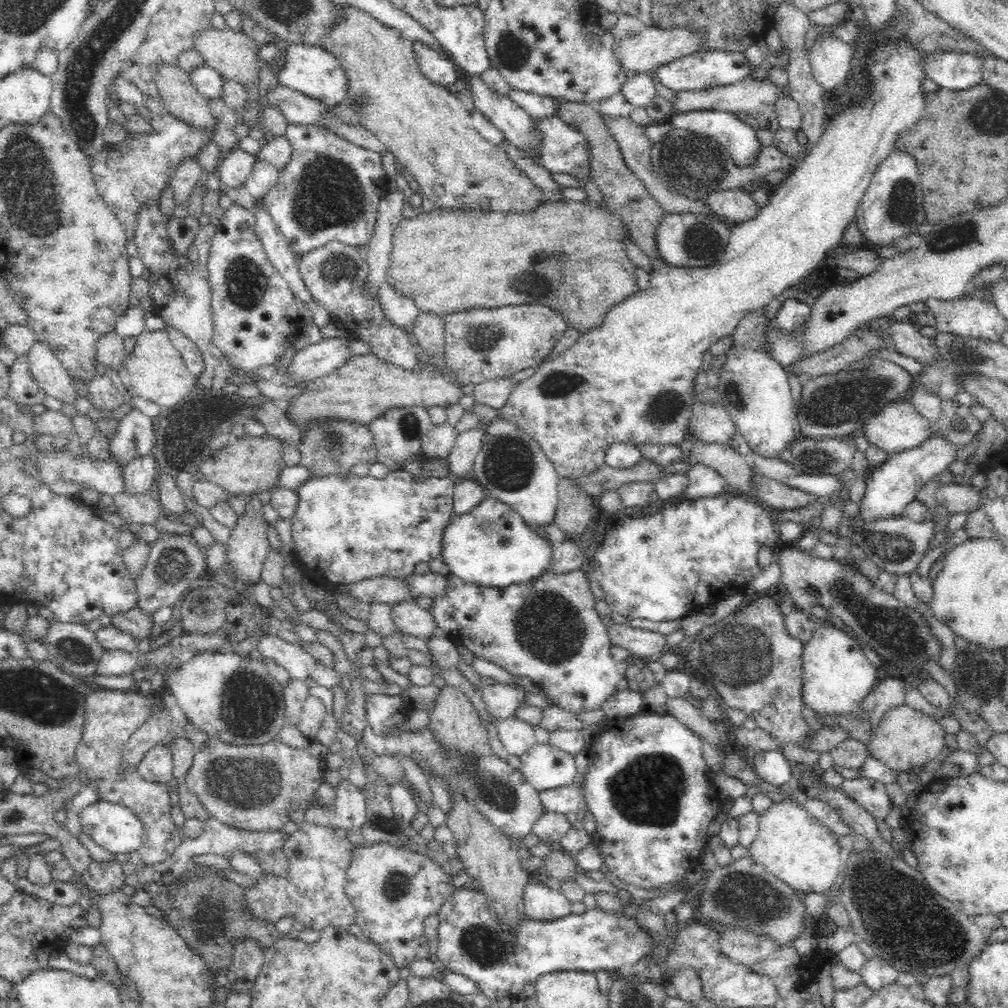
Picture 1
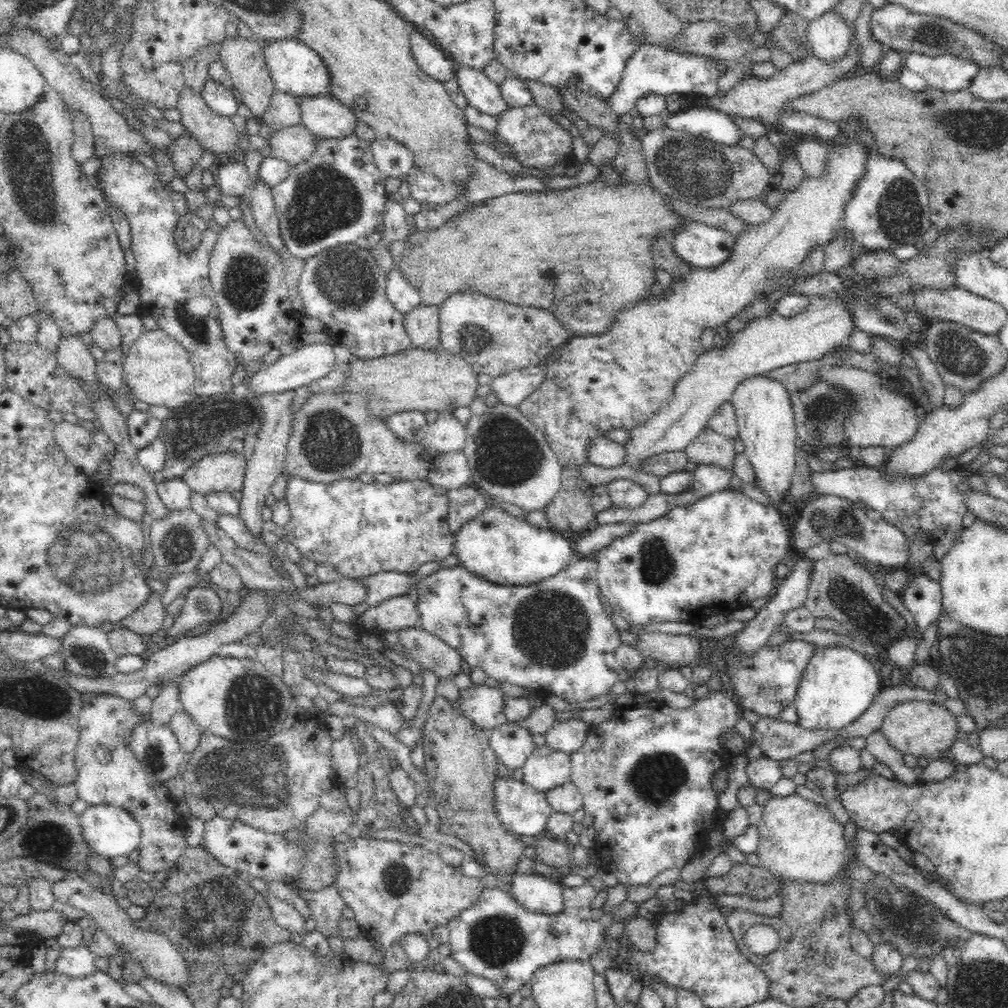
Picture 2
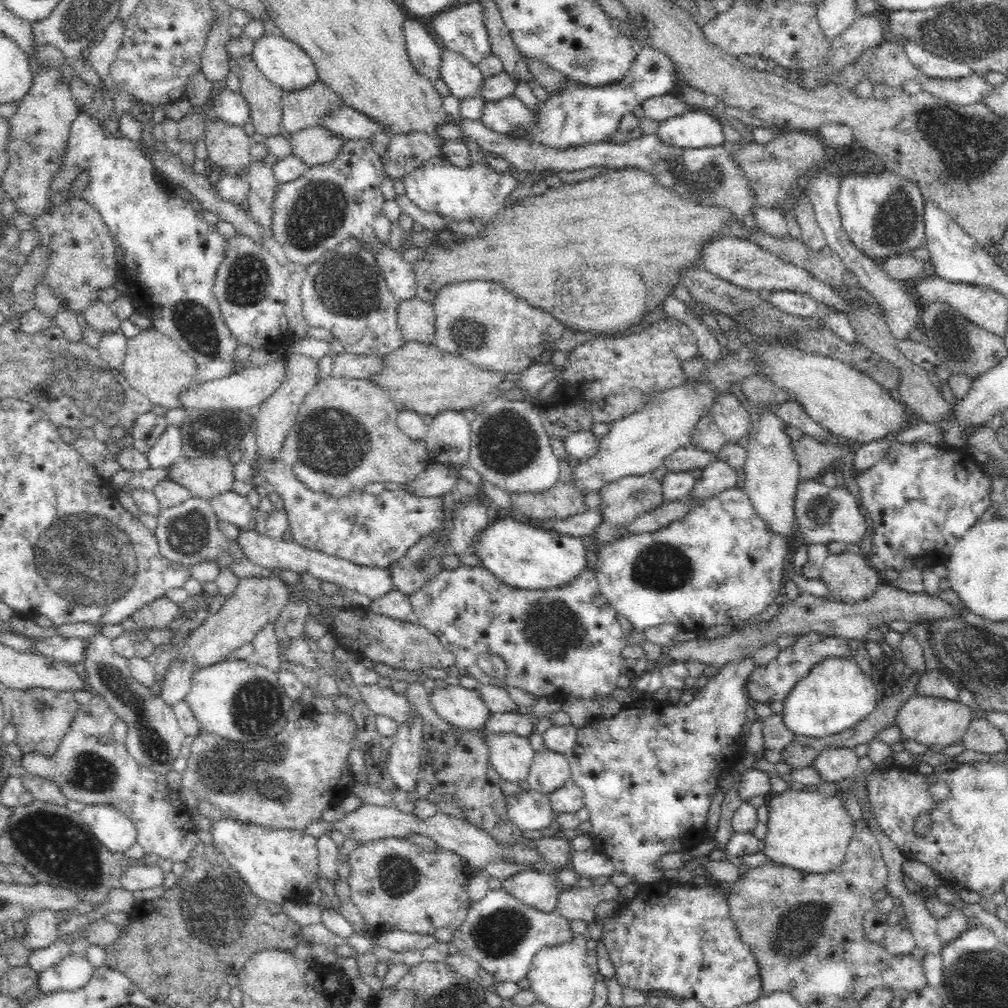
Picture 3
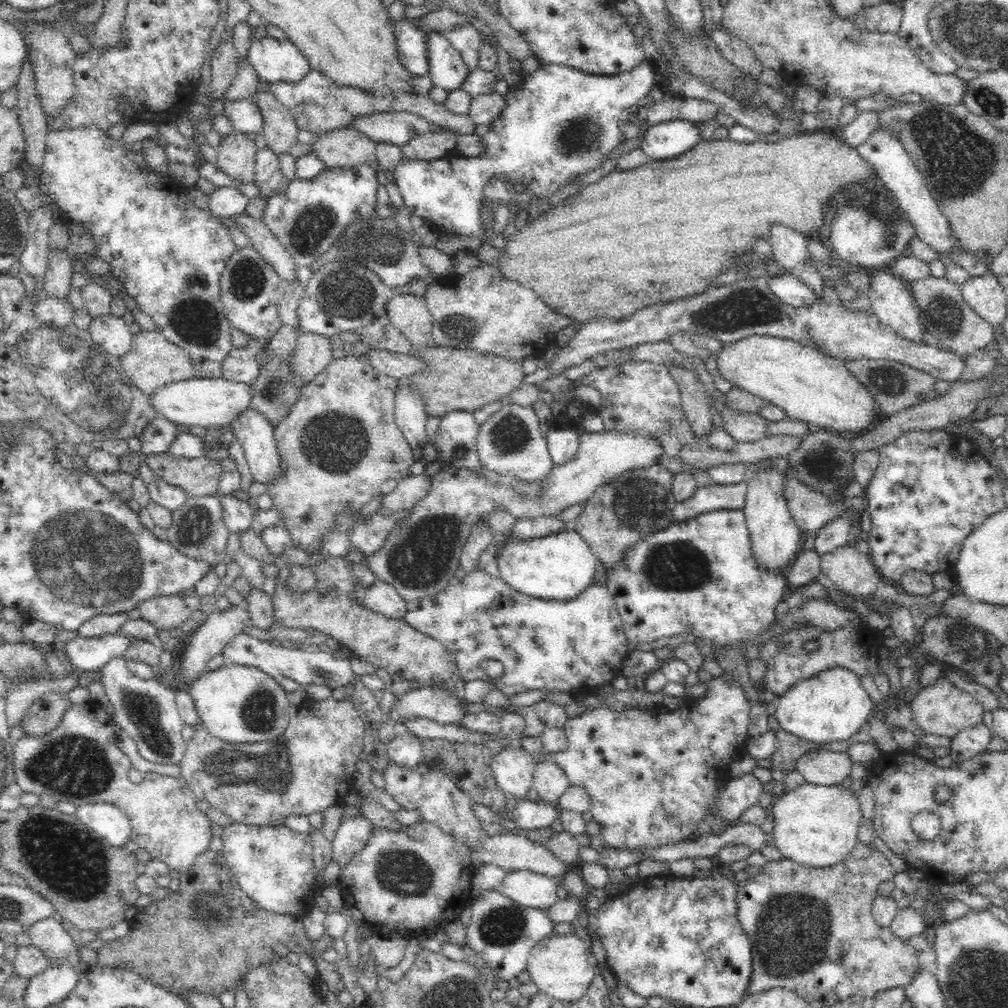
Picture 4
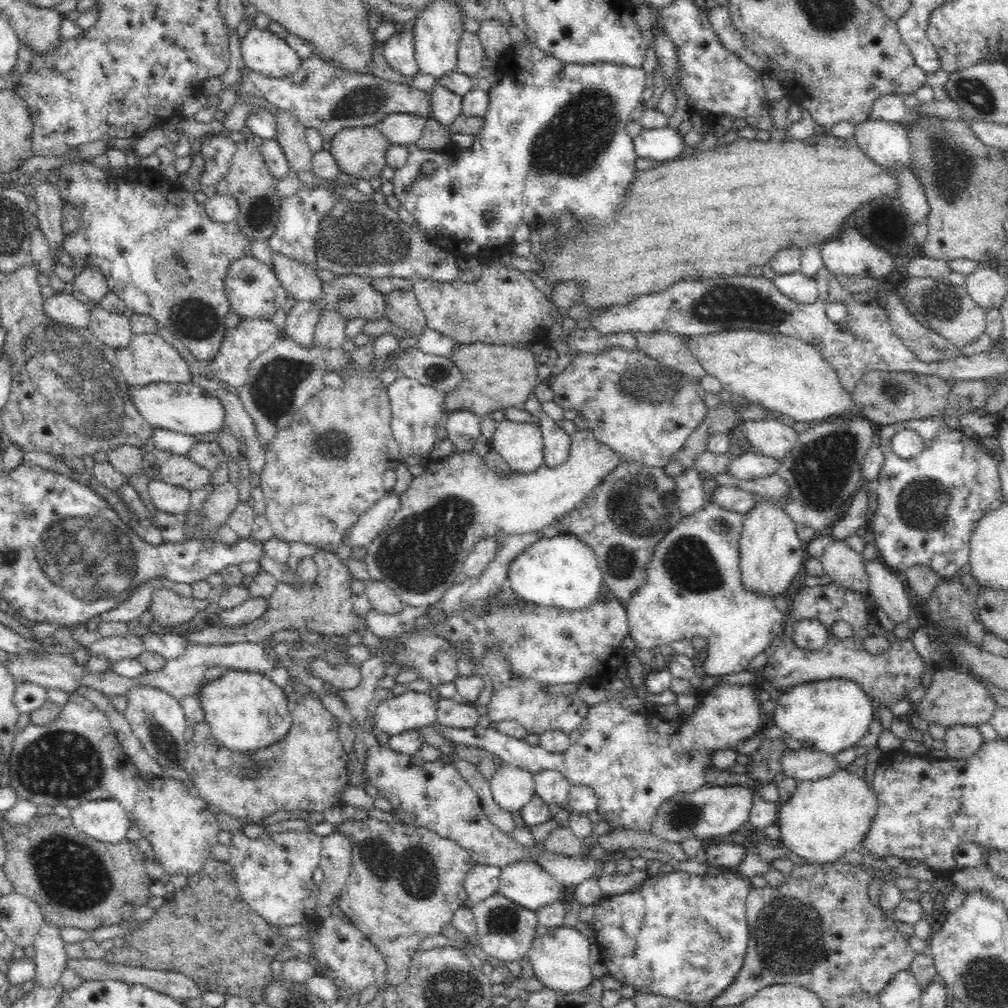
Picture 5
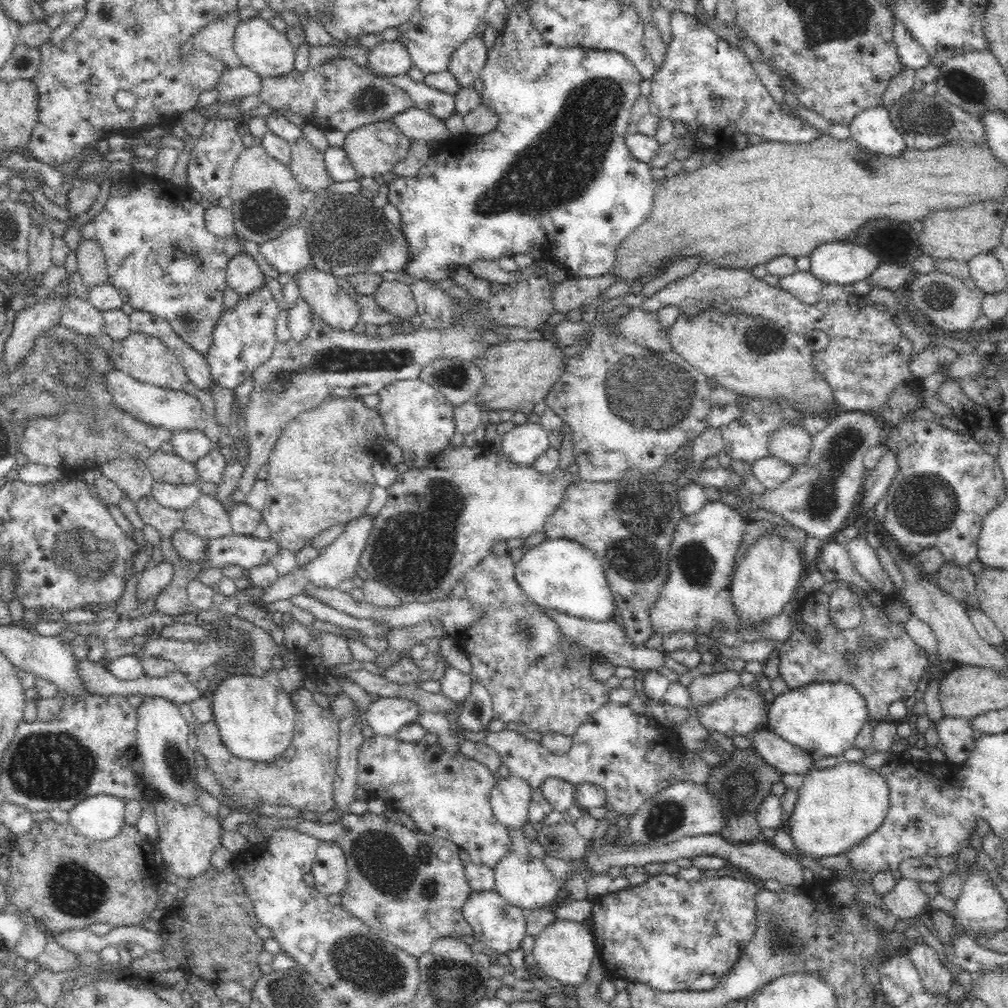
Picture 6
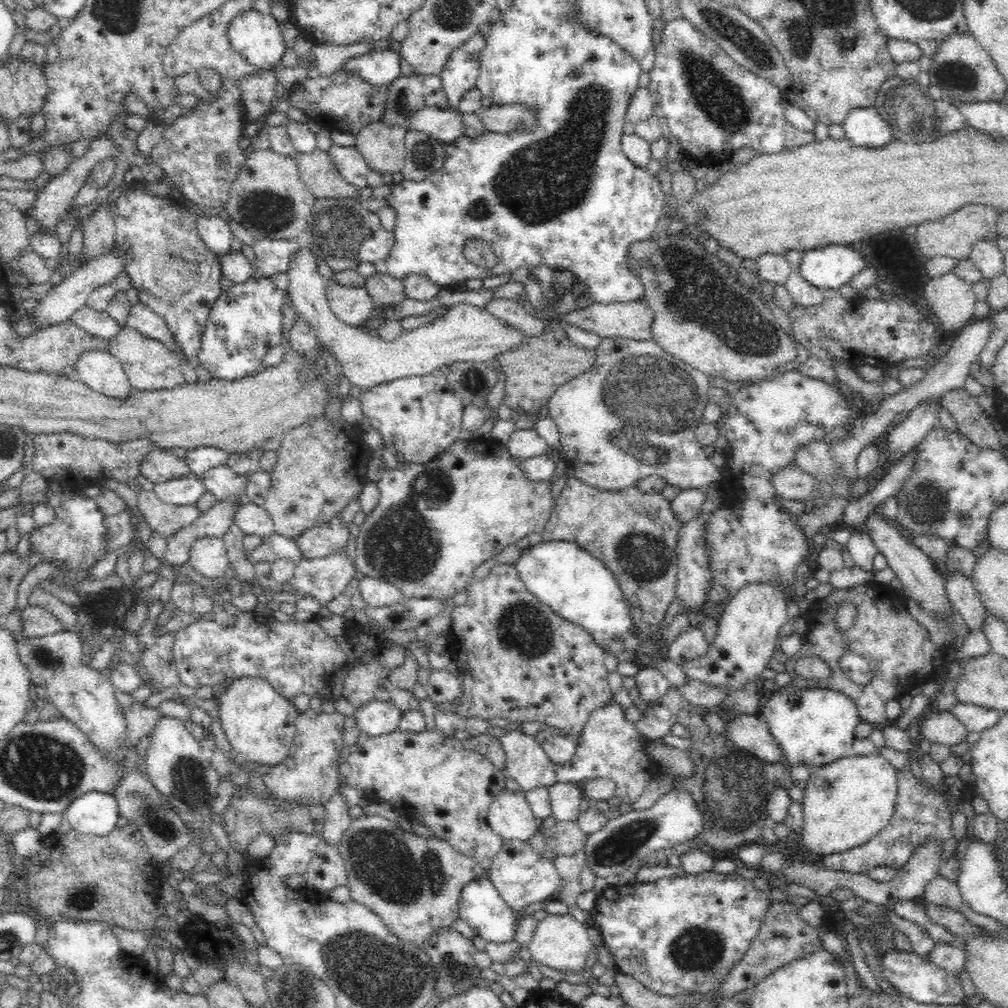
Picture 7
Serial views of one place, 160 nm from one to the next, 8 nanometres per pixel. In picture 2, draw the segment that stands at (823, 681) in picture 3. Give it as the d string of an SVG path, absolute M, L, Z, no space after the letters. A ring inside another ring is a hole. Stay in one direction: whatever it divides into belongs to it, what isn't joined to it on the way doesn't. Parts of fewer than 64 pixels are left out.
M818 647L804 669L794 704L796 707L796 725L808 730L840 730L850 726L863 712L868 710L874 697L881 691L880 678L866 657L849 647Z

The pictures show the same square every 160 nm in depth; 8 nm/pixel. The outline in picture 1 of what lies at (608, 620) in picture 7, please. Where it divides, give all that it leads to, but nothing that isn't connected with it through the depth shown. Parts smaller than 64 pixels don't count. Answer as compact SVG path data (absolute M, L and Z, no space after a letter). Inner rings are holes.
M487 495L461 515L452 515L443 530L442 558L449 572L468 584L504 588L548 572L554 543L541 536L505 502Z

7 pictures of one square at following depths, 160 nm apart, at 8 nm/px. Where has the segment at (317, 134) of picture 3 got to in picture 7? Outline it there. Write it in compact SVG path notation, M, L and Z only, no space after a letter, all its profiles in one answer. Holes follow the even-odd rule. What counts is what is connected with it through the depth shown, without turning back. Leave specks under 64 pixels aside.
M378 122L364 125L357 132L355 147L364 157L367 165L378 172L401 172L405 165L405 134L402 126L384 125Z

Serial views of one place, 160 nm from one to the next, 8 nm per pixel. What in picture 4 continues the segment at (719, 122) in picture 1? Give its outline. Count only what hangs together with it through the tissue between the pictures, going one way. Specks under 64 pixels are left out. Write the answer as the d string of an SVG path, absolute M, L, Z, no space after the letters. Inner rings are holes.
M674 119L649 125L640 150L650 160L672 159L694 148L700 141L700 127L691 120Z

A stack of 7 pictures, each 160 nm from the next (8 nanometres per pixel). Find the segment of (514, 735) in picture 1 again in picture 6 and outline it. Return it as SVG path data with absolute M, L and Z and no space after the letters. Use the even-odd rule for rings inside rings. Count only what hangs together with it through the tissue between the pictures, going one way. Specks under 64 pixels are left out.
M512 775L503 780L498 777L498 782L491 791L489 801L497 822L508 830L523 830L527 823L530 823L528 812L533 790L526 782L522 781L522 778L516 778Z

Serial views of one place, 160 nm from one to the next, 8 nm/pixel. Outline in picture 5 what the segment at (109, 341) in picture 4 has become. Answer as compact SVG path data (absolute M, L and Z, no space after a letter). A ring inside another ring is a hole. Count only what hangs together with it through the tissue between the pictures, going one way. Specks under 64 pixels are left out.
M97 304L91 305L88 329L100 342L114 347L115 350L126 347L134 336L127 316L109 312Z

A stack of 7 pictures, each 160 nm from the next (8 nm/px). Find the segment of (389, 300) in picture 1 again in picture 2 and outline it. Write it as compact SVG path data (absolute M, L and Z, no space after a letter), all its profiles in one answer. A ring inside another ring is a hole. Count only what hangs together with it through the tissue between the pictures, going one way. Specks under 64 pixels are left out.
M398 261L394 262L394 266L388 270L387 282L385 286L386 295L392 305L396 307L396 311L402 315L410 313L412 308L421 304L421 297L418 290L408 283L408 280L402 277L399 271Z

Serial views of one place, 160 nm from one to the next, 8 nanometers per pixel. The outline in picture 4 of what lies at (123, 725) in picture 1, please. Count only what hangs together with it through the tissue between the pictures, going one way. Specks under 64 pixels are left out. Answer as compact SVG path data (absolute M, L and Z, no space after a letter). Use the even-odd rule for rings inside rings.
M89 700L83 704L71 704L54 730L50 730L44 736L24 733L22 738L13 744L15 783L22 793L36 794L42 800L68 801L76 807L98 802L110 802L118 806L129 819L130 840L147 850L152 858L166 863L168 870L186 873L194 864L196 857L209 848L212 836L214 836L207 813L198 809L199 800L190 791L181 775L170 777L146 772L147 776L144 781L138 782L138 784L131 782L128 774L133 768L133 764L116 743L114 725L113 717L108 715L96 701Z

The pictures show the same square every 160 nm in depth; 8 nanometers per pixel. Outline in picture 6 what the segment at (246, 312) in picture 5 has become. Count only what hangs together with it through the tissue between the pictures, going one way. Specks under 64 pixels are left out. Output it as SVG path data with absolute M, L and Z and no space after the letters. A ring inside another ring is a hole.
M238 253L228 260L226 266L227 286L240 297L246 297L265 286L265 275L251 255Z

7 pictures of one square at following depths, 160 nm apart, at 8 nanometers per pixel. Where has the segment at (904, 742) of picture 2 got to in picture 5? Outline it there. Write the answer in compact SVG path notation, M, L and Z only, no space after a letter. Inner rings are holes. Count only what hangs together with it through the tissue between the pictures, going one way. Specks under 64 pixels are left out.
M938 670L933 672L932 683L920 702L913 706L911 713L919 714L924 720L936 722L940 726L950 728L956 724L966 726L979 725L986 722L997 709L996 701L988 692L987 685L968 671Z

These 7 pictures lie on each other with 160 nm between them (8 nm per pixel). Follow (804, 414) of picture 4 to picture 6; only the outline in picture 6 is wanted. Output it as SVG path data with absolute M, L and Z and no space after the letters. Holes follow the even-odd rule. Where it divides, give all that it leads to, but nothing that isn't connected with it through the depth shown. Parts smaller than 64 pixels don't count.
M709 307L694 317L684 315L682 311L670 328L666 328L670 345L683 360L692 367L699 368L707 378L713 379L720 386L732 390L735 394L750 398L768 400L789 400L800 406L804 413L824 414L828 416L830 404L834 404L834 395L826 379L811 366L812 351L803 336L798 336L788 329L774 325L764 317L750 317L744 313L722 313Z

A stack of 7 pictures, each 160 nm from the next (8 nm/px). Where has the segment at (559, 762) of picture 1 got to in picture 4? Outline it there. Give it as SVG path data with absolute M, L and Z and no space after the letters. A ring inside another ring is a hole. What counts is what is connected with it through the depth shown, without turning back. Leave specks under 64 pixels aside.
M540 762L534 770L533 789L538 793L539 800L549 804L559 804L570 784L560 766L552 762Z

